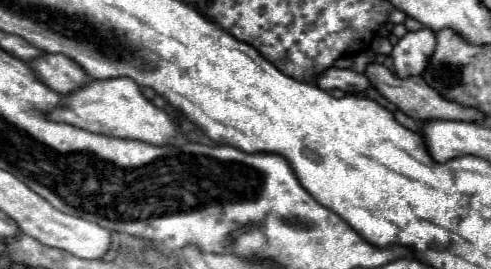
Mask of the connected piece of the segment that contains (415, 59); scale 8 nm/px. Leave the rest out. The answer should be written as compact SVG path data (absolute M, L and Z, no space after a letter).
M421 28L417 32L407 32L393 48L391 58L395 64L395 74L399 78L407 78L413 74L421 74L425 70L429 56L435 50L435 34L429 28Z

